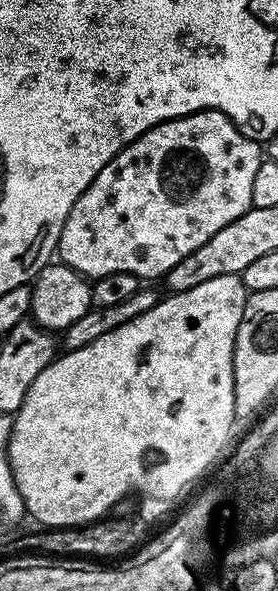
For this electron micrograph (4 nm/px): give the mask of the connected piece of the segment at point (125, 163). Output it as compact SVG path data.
M199 110L196 114L186 114L184 118L171 118L168 122L157 124L152 130L146 130L137 140L130 142L117 156L113 156L113 160L109 160L109 164L105 164L105 168L101 168L101 172L97 172L97 176L89 184L89 188L85 188L85 192L77 200L77 204L73 204L73 208L61 228L57 247L58 261L62 262L64 266L73 268L88 280L113 276L113 272L136 274L140 280L162 279L169 272L169 268L173 268L173 264L177 264L177 260L185 260L185 256L189 256L189 252L193 252L193 248L201 248L201 244L205 244L205 240L209 240L209 236L221 232L221 228L233 224L233 220L237 220L245 211L252 209L253 180L260 161L260 143L243 135L239 128L232 124L220 110Z

